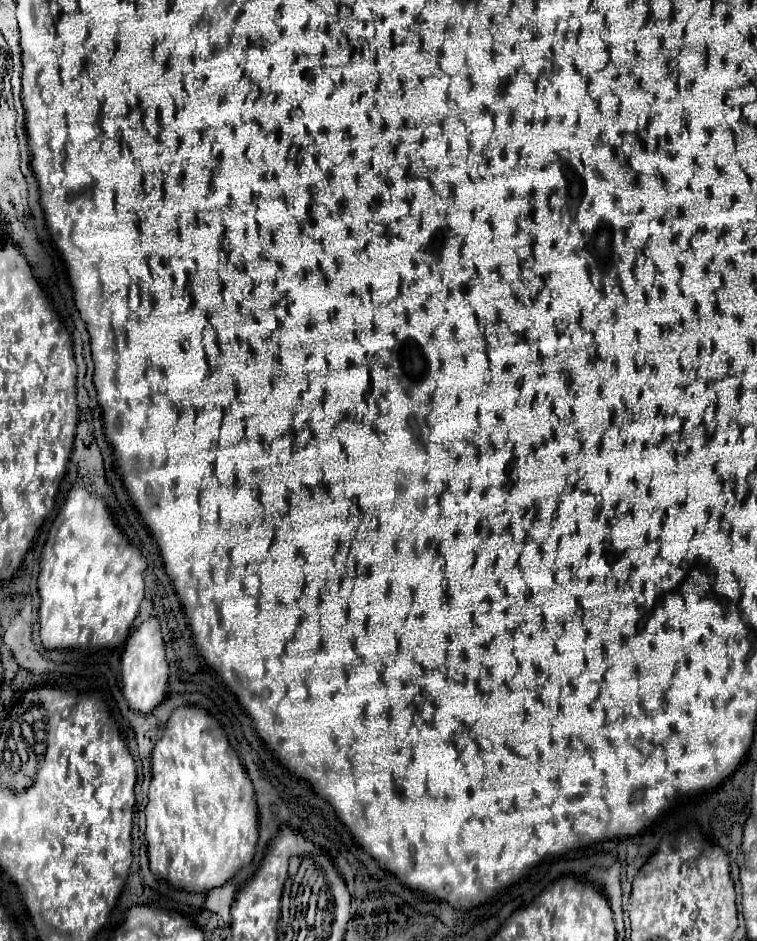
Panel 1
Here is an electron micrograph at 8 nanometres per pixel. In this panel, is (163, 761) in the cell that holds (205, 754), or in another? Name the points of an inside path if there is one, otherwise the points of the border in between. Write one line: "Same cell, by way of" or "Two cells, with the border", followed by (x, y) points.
Same cell, by way of (209, 772), (191, 776)

